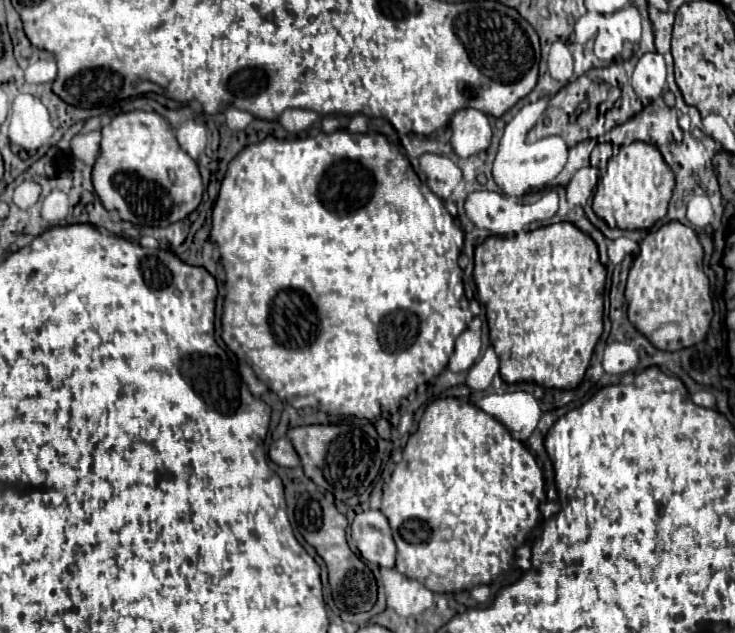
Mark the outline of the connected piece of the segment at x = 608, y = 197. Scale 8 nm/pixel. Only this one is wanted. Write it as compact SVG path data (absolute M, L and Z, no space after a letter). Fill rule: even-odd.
M636 141L632 145L621 146L619 153L610 157L606 175L600 177L593 195L592 209L610 227L650 229L666 215L675 185L675 175L664 163L660 151L648 143Z

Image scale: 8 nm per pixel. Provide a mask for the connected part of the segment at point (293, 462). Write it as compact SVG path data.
M282 437L270 445L268 457L270 457L270 461L274 461L276 465L282 465L282 467L298 467L300 465L298 453L294 451L290 439L286 439L286 437Z

